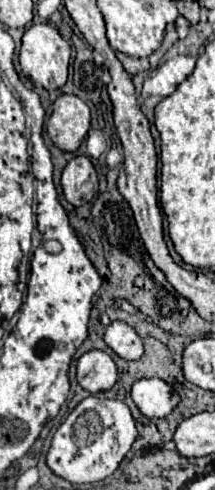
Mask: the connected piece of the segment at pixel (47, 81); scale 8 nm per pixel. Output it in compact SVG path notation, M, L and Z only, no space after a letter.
M33 24L27 28L23 34L23 44L19 50L19 66L23 74L33 82L45 88L45 90L57 90L63 88L67 82L67 68L69 68L69 58L71 58L71 46L61 38L57 28L49 24Z

